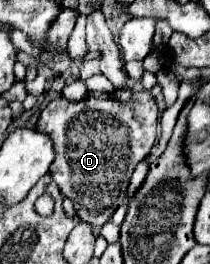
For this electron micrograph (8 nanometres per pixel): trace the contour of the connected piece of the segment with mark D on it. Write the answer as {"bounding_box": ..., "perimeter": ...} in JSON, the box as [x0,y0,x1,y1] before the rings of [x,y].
{"bounding_box":[38,92,156,226],"perimeter":[[[146,92],[136,94],[136,98],[126,104],[112,96],[84,98],[80,102],[58,98],[42,110],[38,130],[52,138],[56,150],[50,172],[60,192],[74,202],[80,220],[102,226],[124,202],[136,164],[150,154],[156,142],[156,118],[156,102]]]}

